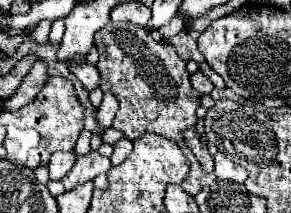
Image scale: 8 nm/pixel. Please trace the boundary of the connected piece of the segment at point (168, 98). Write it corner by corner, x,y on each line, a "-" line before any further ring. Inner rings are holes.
109,22
105,28
97,30
95,46
99,50
99,72
101,72
101,90
113,92
119,100
119,112
113,120
113,128
121,130
125,138
134,141
146,132
165,136
167,140
177,142
177,146
187,154
191,166
189,176
183,180
183,190
191,196
199,194
203,186
215,182
214,172
205,174
195,160
195,156
183,139
183,132
195,126
197,116
195,110
199,106
199,92
193,90
189,82
189,72
185,62
177,56
173,46
163,42
155,42
147,28
129,22

